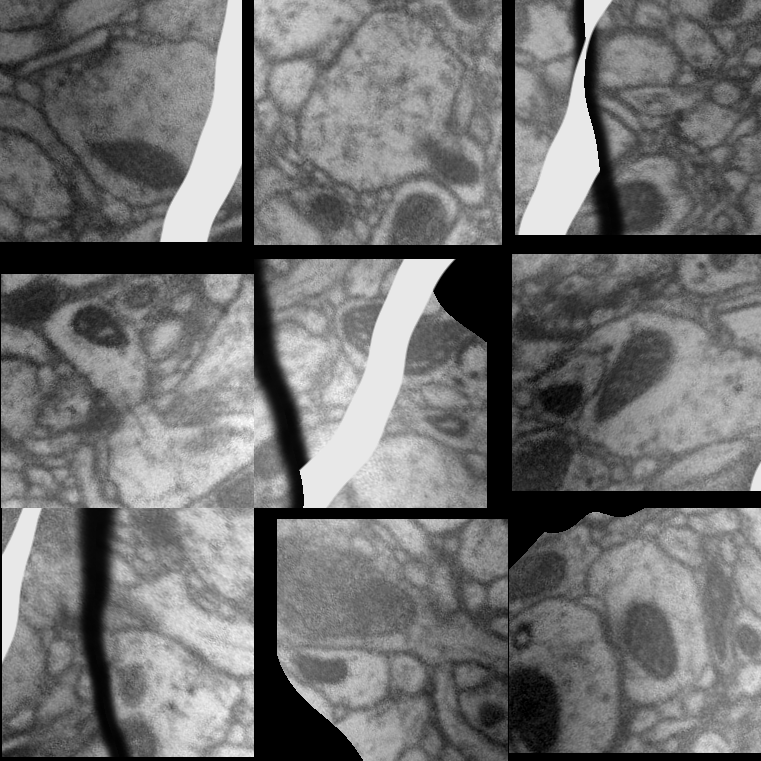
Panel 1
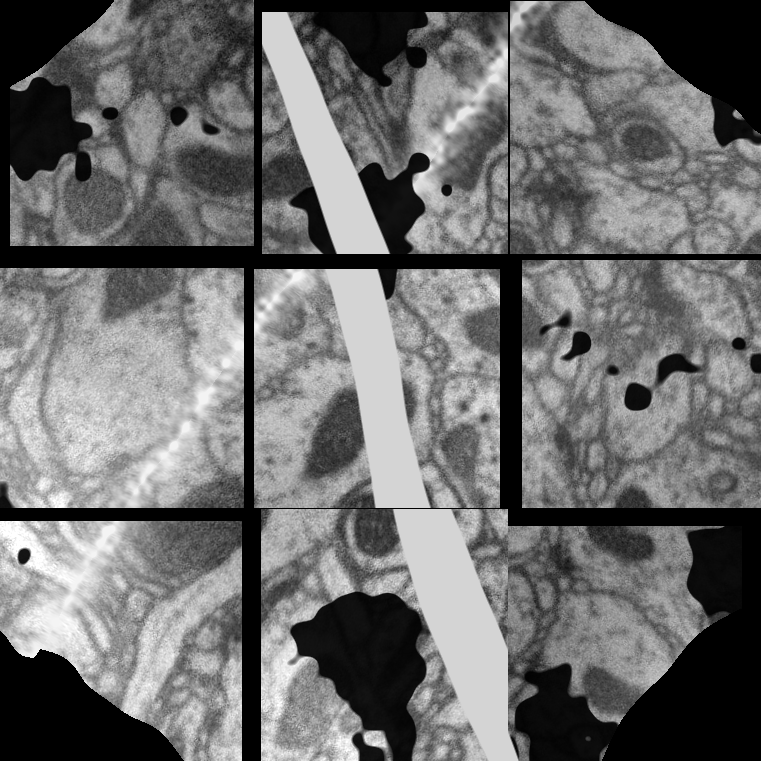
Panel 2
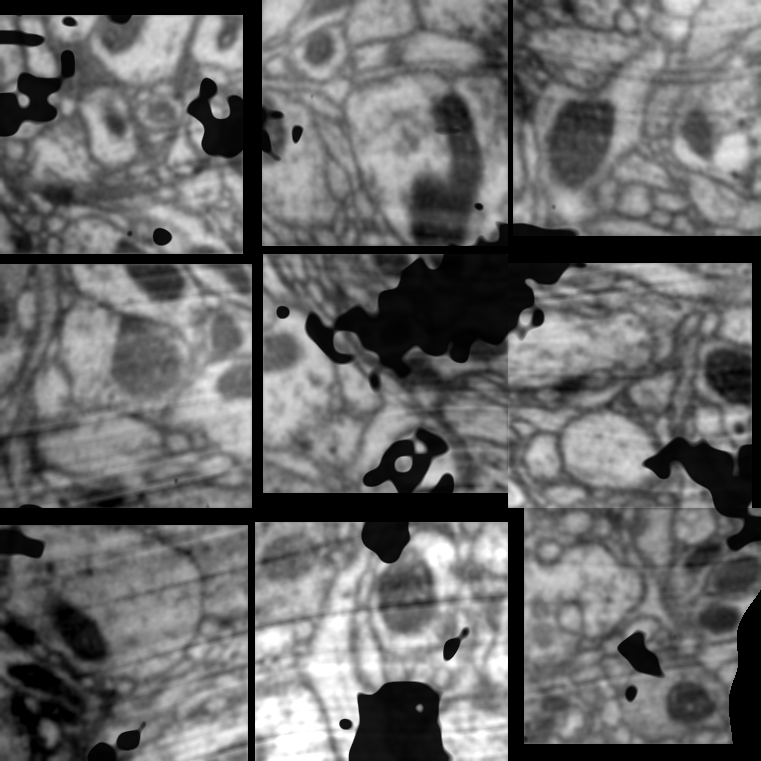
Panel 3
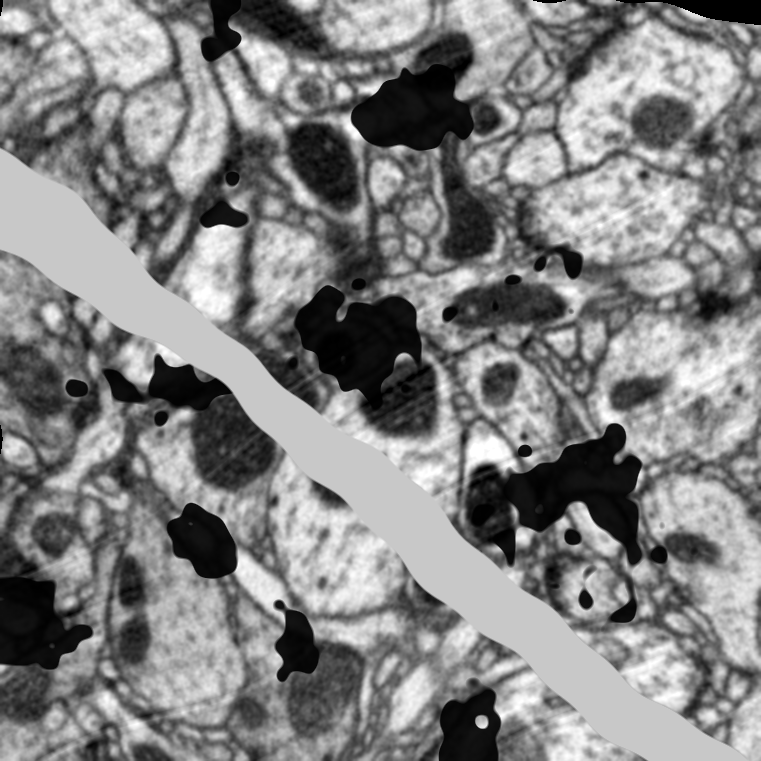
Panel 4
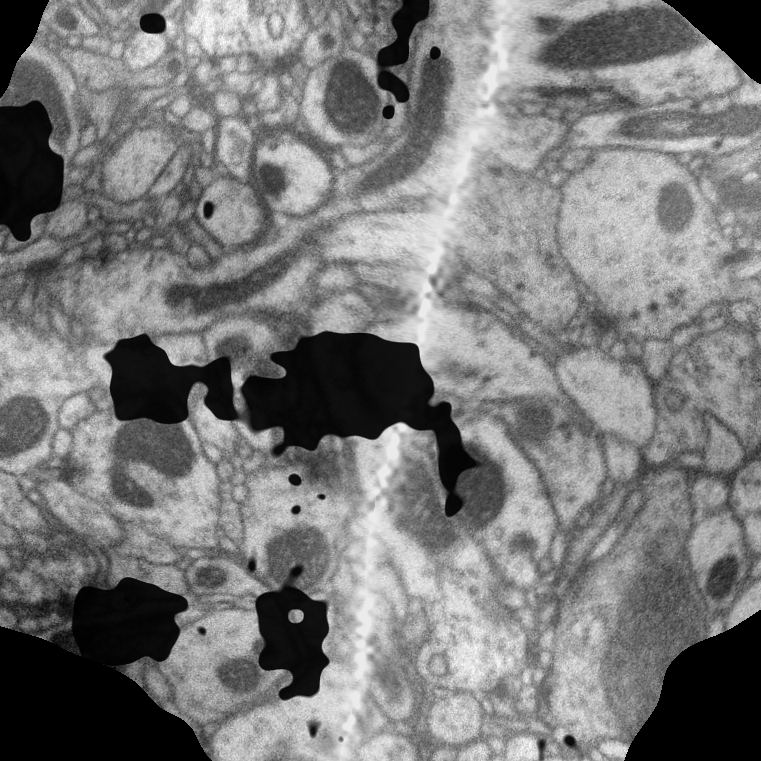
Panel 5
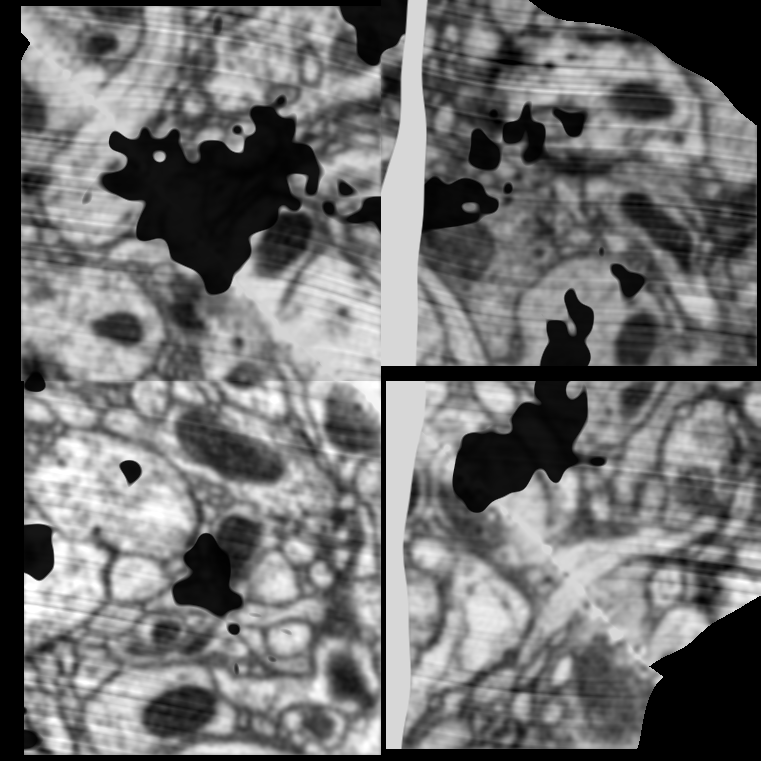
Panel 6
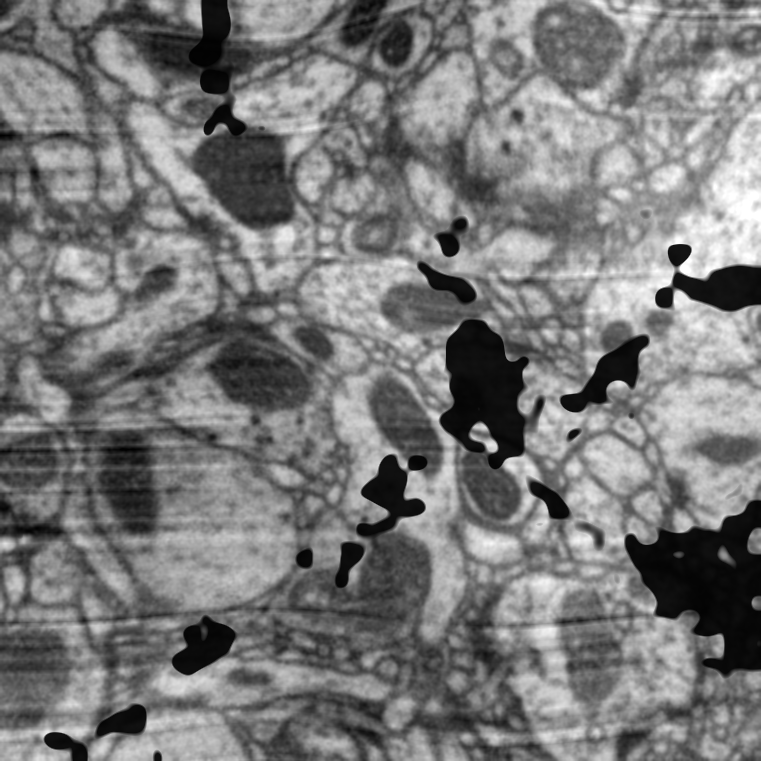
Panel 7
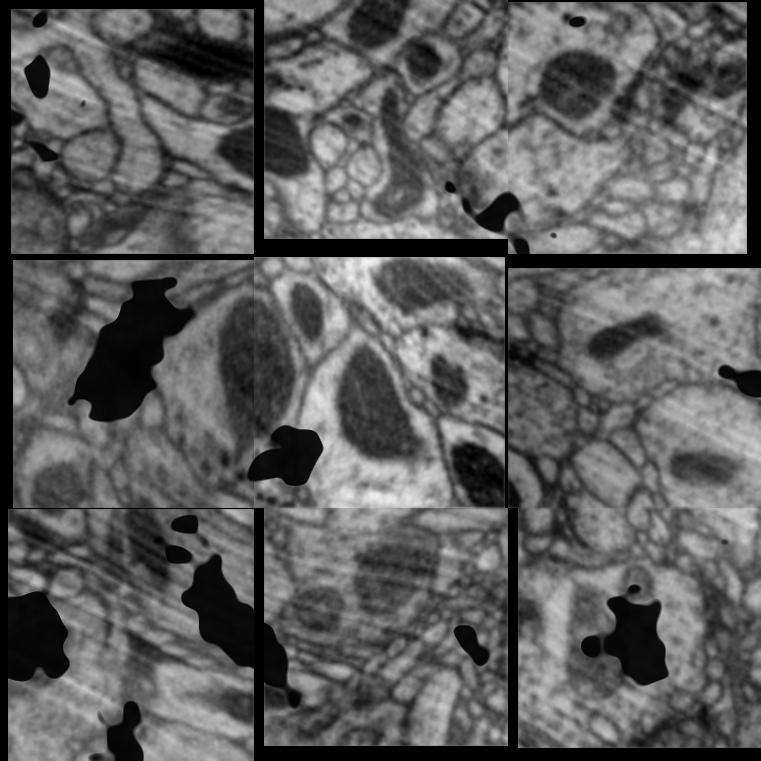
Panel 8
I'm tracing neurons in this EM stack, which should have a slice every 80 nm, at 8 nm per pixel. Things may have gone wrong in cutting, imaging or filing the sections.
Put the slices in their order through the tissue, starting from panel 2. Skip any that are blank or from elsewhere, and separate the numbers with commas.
2, 7, 8, 4, 6, 1, 3, 5

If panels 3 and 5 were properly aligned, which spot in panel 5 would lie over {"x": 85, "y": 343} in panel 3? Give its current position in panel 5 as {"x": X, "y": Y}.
{"x": 580, "y": 462}

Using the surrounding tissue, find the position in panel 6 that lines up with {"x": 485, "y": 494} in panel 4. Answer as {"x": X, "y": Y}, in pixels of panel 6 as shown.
{"x": 277, "y": 255}

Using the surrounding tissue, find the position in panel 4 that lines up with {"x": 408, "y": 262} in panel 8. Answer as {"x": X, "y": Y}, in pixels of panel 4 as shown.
{"x": 481, "y": 289}

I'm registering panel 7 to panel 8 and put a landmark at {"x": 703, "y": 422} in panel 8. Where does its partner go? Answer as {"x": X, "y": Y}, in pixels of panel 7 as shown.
{"x": 703, "y": 411}

